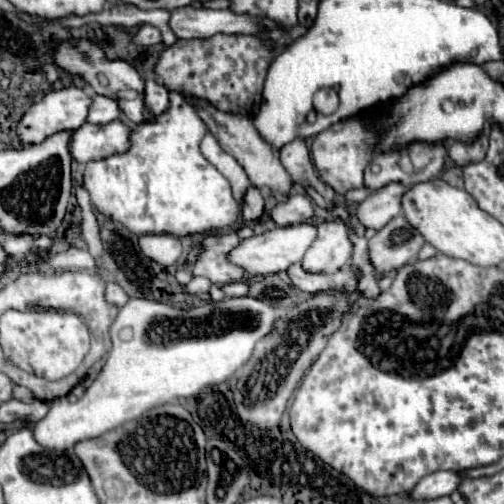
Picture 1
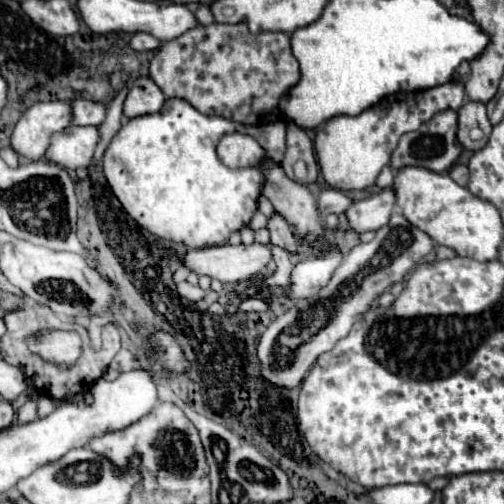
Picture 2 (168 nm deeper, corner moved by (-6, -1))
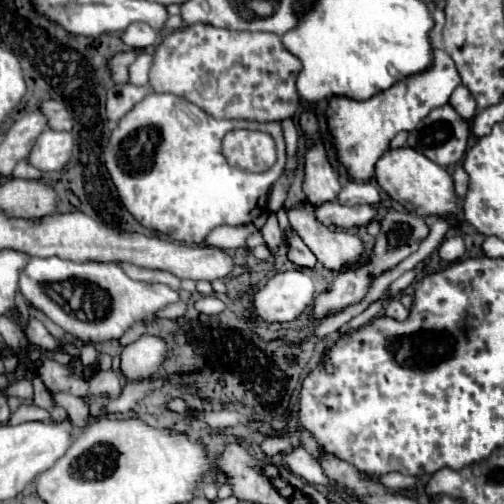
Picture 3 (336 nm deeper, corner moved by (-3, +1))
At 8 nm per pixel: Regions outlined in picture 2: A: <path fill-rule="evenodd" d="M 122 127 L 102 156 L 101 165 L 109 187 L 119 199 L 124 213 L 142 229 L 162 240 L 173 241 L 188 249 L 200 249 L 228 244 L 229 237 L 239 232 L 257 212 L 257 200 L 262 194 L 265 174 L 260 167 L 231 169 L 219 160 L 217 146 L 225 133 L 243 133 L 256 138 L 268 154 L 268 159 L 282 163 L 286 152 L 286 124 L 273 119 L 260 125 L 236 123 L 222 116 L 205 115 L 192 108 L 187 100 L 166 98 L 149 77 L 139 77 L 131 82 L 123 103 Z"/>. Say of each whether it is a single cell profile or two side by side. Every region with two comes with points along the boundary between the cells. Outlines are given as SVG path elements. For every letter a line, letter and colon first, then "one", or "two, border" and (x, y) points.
A: two, border (166, 98), (158, 111), (136, 115), (125, 120)

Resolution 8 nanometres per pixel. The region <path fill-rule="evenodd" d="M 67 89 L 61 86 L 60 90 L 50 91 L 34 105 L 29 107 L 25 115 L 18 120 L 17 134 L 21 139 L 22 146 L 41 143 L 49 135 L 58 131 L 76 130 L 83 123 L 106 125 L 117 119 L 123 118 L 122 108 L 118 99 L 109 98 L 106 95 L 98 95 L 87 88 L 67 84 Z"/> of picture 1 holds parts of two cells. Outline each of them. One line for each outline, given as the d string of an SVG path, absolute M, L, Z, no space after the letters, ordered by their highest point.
M67 84L67 89L61 86L60 90L50 91L34 105L29 107L25 115L18 120L17 134L21 139L22 146L41 143L49 135L54 135L58 131L76 130L86 123L89 107L93 104L91 91L81 86Z
M91 92L93 104L89 107L86 122L106 125L117 119L123 118L122 108L118 99Z

